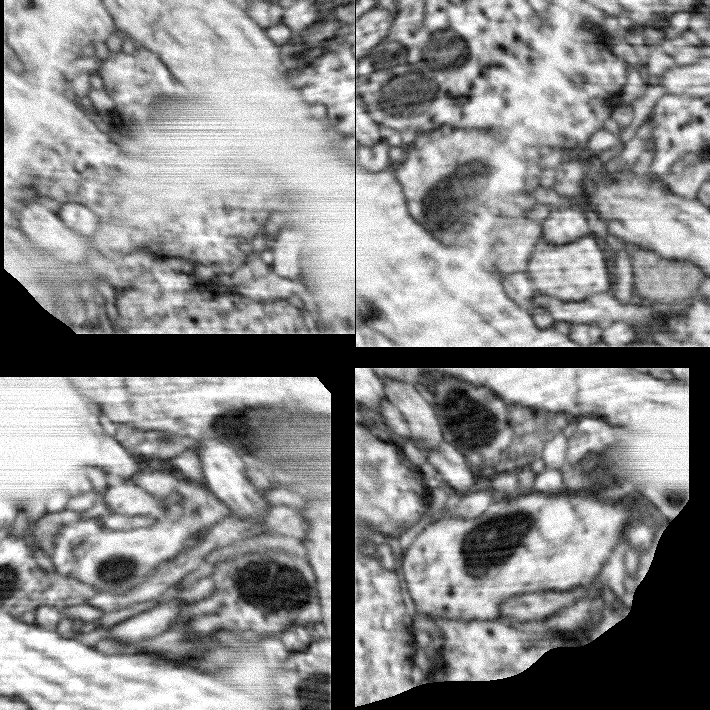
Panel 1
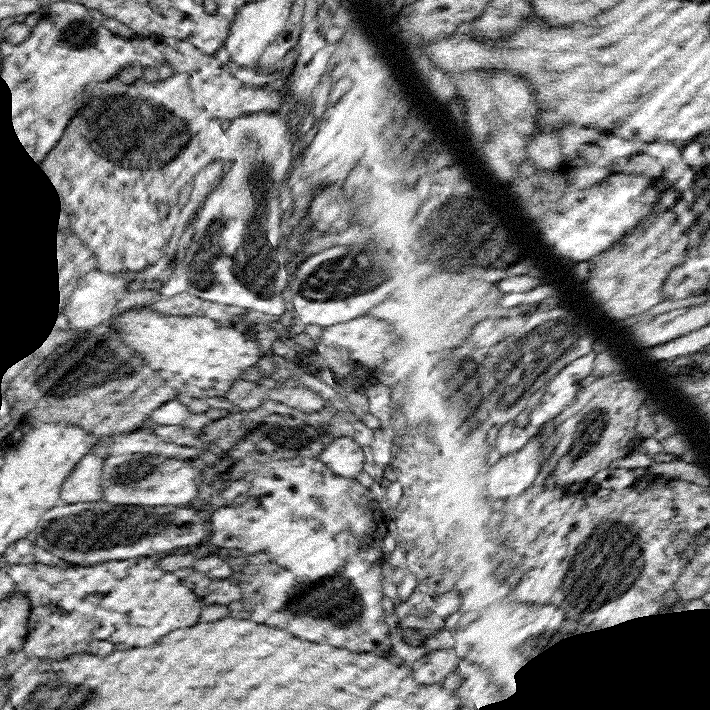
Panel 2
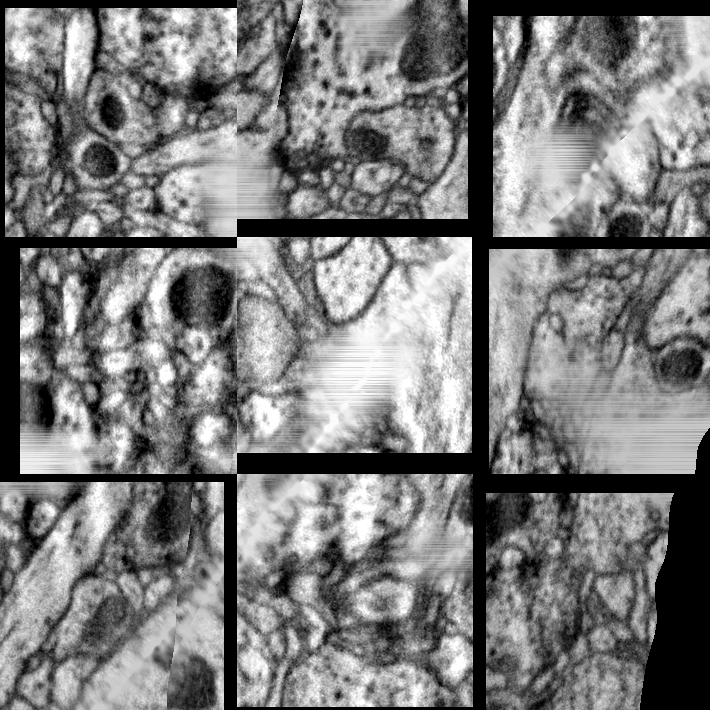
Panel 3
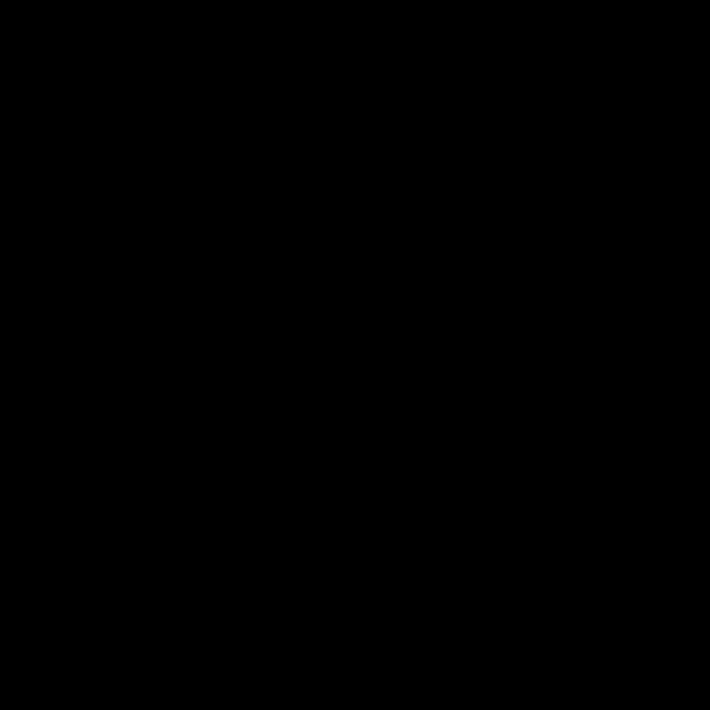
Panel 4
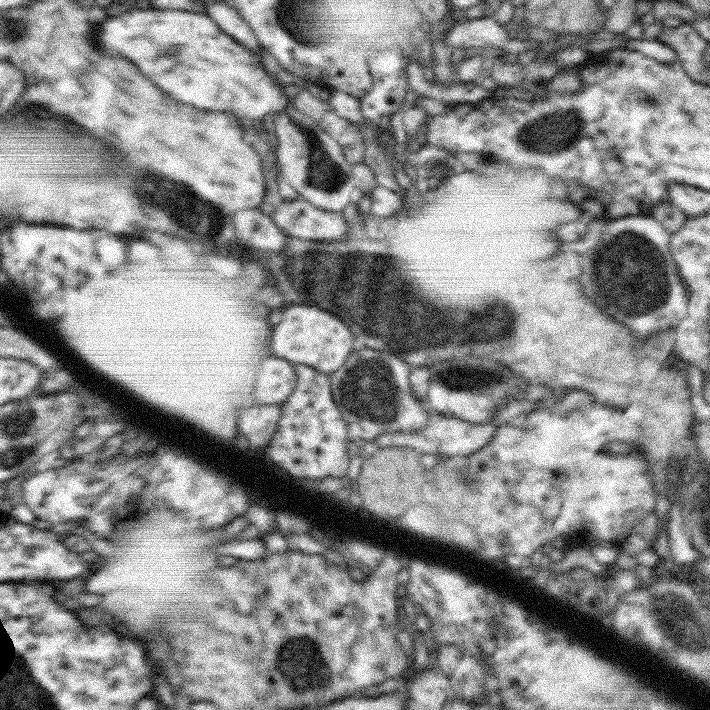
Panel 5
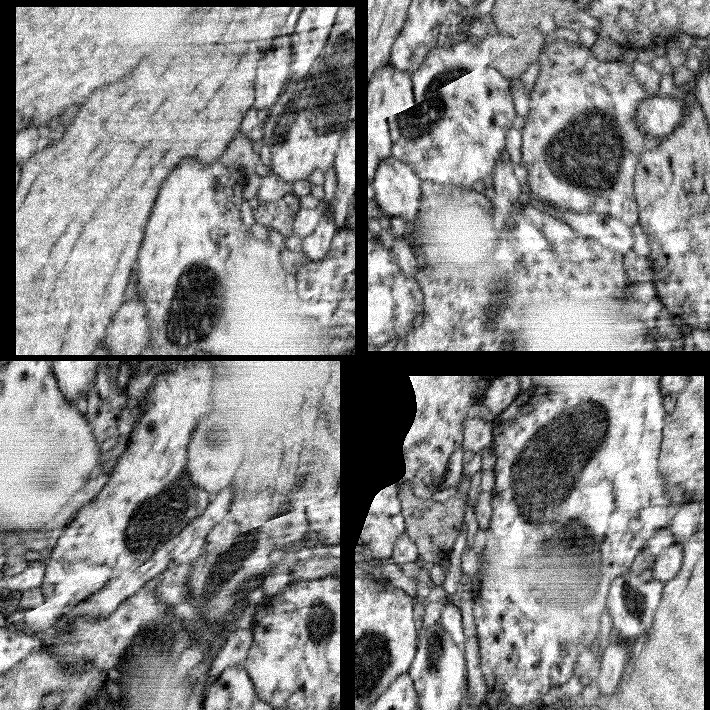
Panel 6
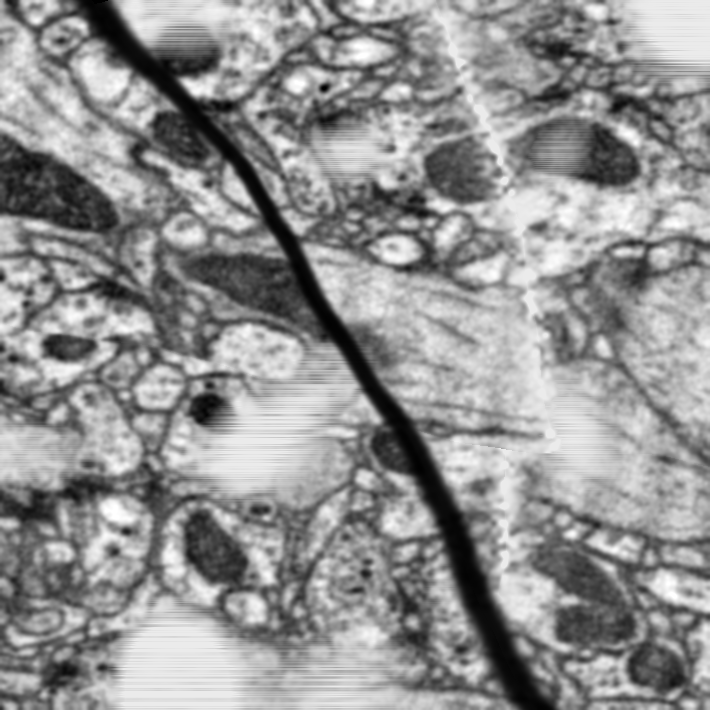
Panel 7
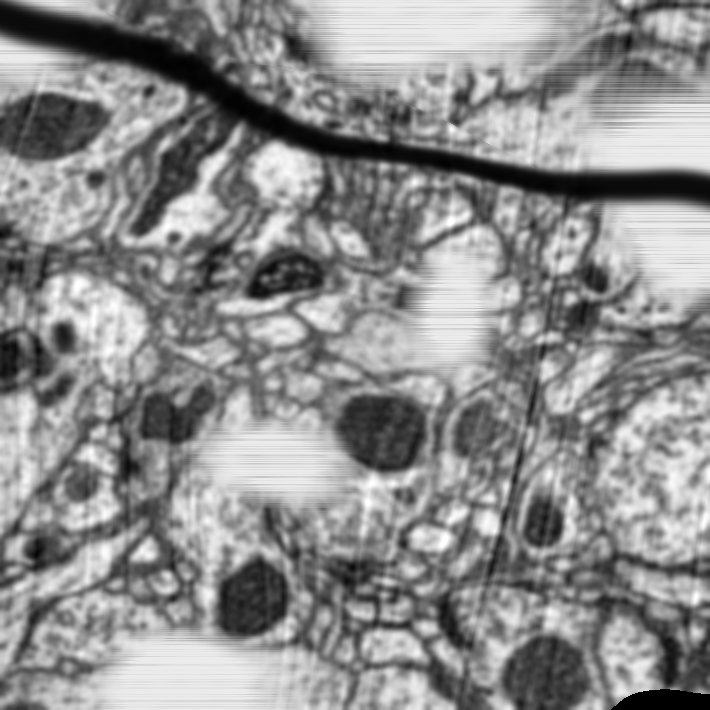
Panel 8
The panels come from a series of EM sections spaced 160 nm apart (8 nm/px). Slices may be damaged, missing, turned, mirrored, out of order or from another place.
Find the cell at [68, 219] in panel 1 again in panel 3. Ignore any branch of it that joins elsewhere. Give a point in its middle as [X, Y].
[616, 592]

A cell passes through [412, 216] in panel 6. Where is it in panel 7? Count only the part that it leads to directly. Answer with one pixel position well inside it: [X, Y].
[157, 389]

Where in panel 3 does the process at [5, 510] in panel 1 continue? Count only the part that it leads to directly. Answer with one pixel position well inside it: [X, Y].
[183, 192]

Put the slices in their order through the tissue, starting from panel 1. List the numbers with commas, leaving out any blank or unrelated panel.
1, 3, 8, 2, 5, 7, 6

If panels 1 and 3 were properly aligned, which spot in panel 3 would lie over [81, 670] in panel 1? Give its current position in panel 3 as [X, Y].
[161, 431]

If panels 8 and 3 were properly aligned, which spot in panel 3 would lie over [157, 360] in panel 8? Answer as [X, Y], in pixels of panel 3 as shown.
[196, 561]

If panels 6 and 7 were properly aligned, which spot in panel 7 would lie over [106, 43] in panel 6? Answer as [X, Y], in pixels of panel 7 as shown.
[649, 360]

